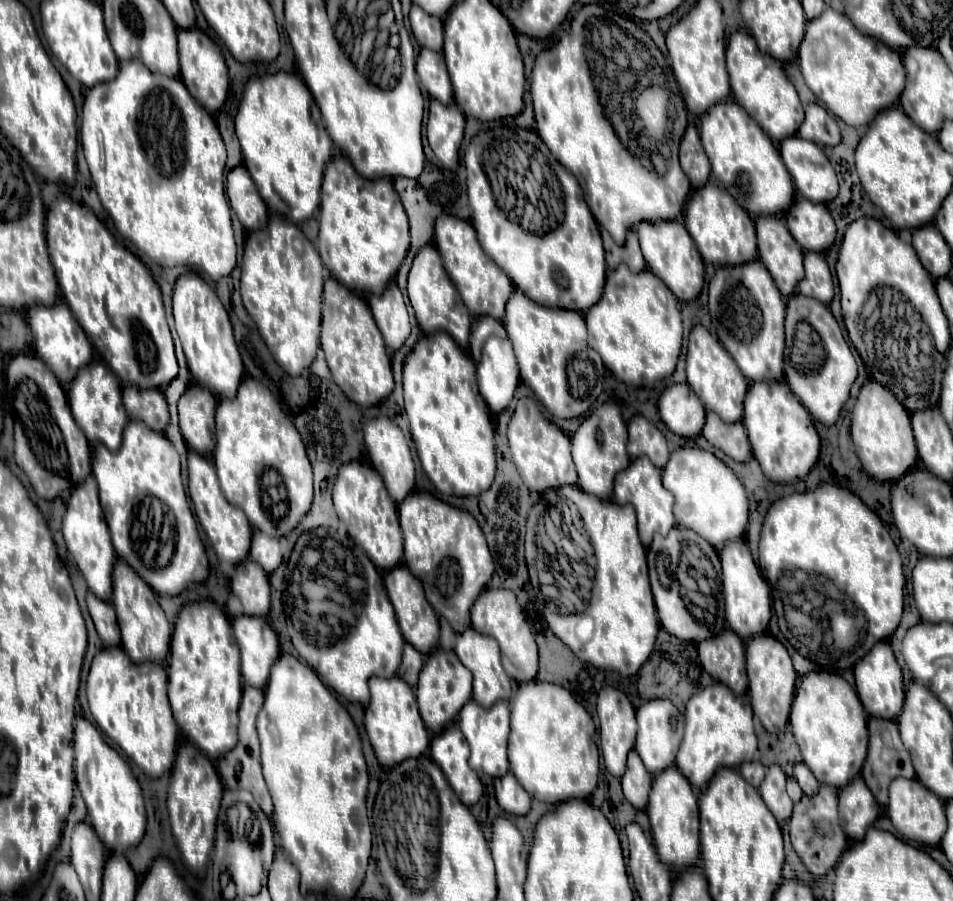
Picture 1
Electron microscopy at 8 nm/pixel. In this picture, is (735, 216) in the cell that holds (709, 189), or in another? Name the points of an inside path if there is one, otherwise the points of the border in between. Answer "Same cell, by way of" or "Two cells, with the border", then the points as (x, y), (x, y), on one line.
Same cell, by way of (731, 207)

